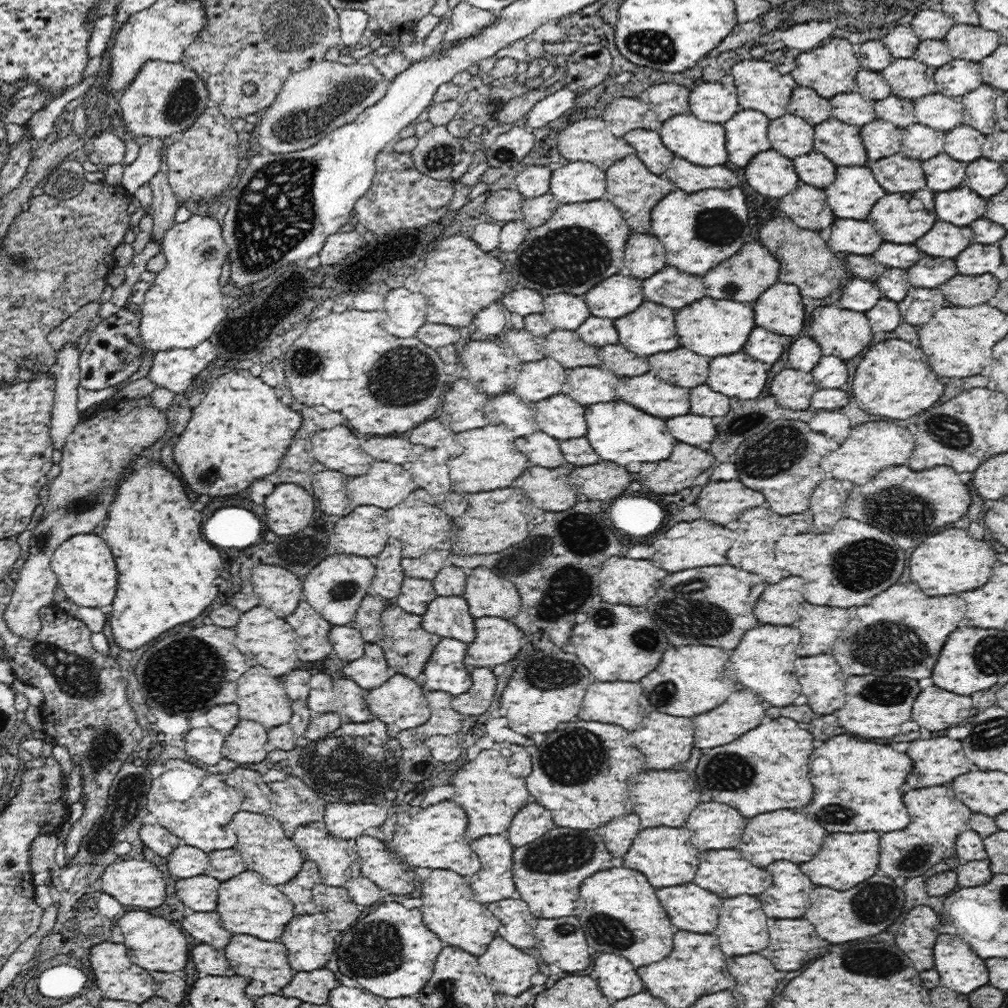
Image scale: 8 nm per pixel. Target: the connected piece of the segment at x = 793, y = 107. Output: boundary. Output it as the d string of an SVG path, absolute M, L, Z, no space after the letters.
M796 85L788 101L788 113L801 117L812 126L834 118L827 98L821 97L812 88Z

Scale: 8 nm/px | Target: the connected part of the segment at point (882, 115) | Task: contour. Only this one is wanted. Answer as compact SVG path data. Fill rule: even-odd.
M894 94L875 101L877 119L895 124L903 129L917 122L913 101Z

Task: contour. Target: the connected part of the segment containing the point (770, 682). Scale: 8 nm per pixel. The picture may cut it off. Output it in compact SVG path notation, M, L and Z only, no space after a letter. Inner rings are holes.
M764 624L758 628L752 628L744 634L742 642L734 648L732 658L726 666L726 674L731 681L742 684L744 688L750 688L758 700L770 702L766 706L790 706L794 700L802 694L798 676L794 672L794 660L796 660L796 646L802 642L802 634L792 626L772 626Z

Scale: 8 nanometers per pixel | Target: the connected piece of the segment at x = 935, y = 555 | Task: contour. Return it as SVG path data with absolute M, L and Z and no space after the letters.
M950 528L940 534L934 534L916 548L910 566L914 582L922 586L928 596L946 596L954 592L966 592L980 588L992 576L992 564L996 562L996 552L984 540L974 540L968 532Z

